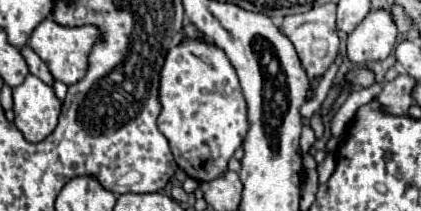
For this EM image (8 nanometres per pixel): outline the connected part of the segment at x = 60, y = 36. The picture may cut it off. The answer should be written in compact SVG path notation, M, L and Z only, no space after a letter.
M45 18L31 34L29 38L29 46L37 52L37 56L47 64L49 72L53 74L55 80L61 80L63 84L71 86L75 82L79 82L85 74L87 74L87 60L91 54L91 48L95 42L101 40L101 30L97 26L75 26L75 28L67 28L61 26L57 22L53 22L51 18Z

